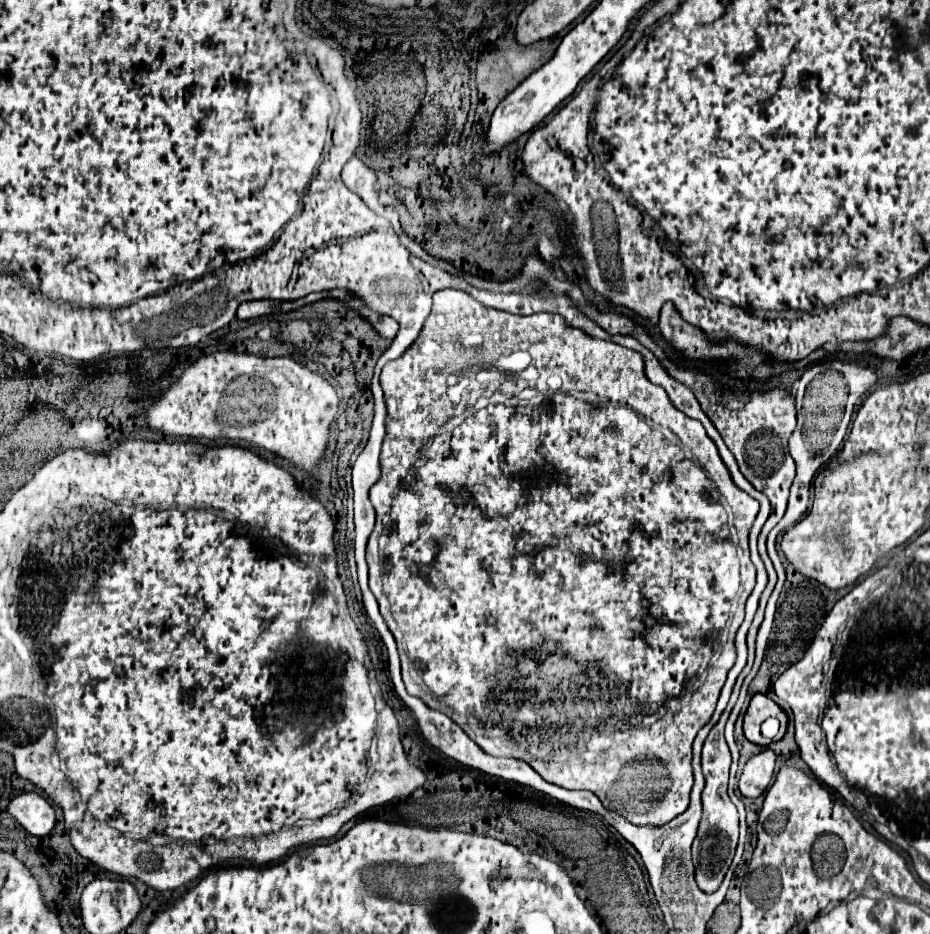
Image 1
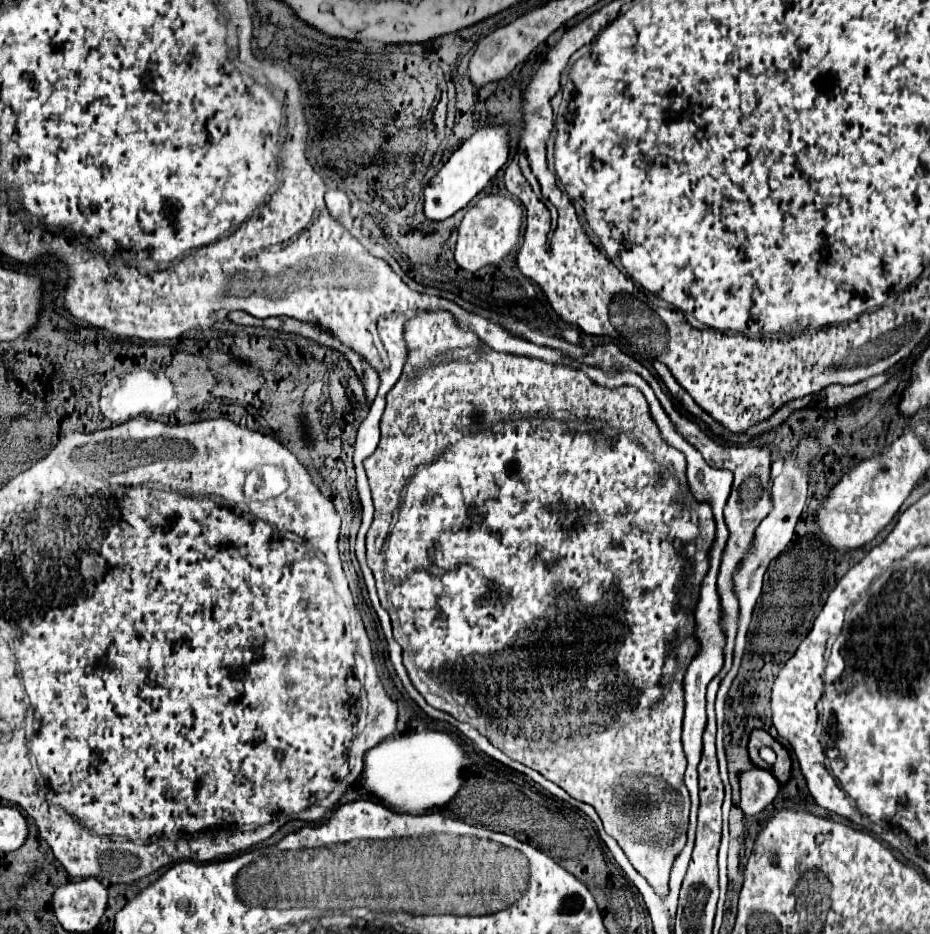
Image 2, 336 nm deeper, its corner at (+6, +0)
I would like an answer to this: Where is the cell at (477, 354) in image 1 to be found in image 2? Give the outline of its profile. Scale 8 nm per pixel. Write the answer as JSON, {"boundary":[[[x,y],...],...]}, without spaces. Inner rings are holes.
{"boundary":[[[445,310],[421,312],[413,320],[407,320],[403,336],[407,342],[407,362],[403,366],[401,378],[387,394],[387,406],[381,418],[381,442],[377,450],[364,460],[363,465],[375,504],[375,520],[366,535],[367,564],[374,575],[381,605],[390,616],[393,636],[402,648],[405,670],[413,686],[433,708],[449,712],[459,722],[471,724],[493,746],[497,746],[513,760],[517,760],[517,756],[521,756],[521,748],[529,748],[529,744],[545,744],[545,740],[549,740],[549,744],[557,744],[557,740],[569,740],[569,744],[561,744],[561,748],[553,748],[553,752],[547,752],[547,760],[541,760],[541,764],[529,764],[529,768],[537,770],[547,780],[561,786],[573,798],[591,804],[601,818],[605,832],[621,844],[623,852],[629,856],[637,872],[641,872],[641,876],[647,878],[647,882],[655,888],[657,894],[665,896],[669,870],[675,856],[685,846],[689,824],[689,792],[683,784],[685,754],[681,744],[681,722],[685,702],[681,686],[683,682],[679,676],[683,660],[679,658],[679,654],[685,658],[689,666],[689,660],[693,660],[693,656],[697,656],[697,652],[701,650],[699,640],[693,632],[693,608],[697,608],[697,596],[701,592],[701,584],[697,582],[701,582],[705,572],[709,572],[709,548],[715,540],[715,520],[711,506],[709,502],[697,502],[689,496],[689,486],[685,478],[685,454],[677,452],[675,448],[665,444],[665,440],[661,440],[661,432],[655,420],[651,418],[647,400],[641,394],[641,390],[633,386],[605,388],[589,380],[583,370],[577,370],[573,366],[549,364],[545,360],[537,360],[531,356],[495,352],[487,344],[481,344],[473,330],[463,328],[455,320],[455,316],[451,316],[451,312]],[[471,392],[473,400],[469,396]],[[565,406],[579,406],[585,418],[565,420]],[[493,418],[501,424],[493,424]],[[471,426],[473,430],[481,430],[487,426],[493,428],[471,434]],[[597,440],[601,440],[601,456],[597,456]],[[655,456],[667,460],[675,468],[675,474],[667,462],[657,460]],[[677,480],[681,488],[677,488]],[[395,482],[407,482],[403,498],[401,494],[391,492],[391,484]],[[683,488],[685,500],[693,512],[693,520],[697,514],[701,530],[705,532],[705,536],[699,540],[697,554],[695,540],[699,536],[699,528],[691,522],[689,508],[681,504]],[[689,588],[693,596],[689,596]],[[681,592],[691,602],[691,610],[689,602],[685,602],[685,598],[681,600]],[[681,602],[685,602],[685,608],[681,606]],[[681,634],[683,642],[679,644]],[[668,656],[671,660],[665,660]],[[539,668],[545,668],[543,674],[539,674]],[[677,678],[679,682],[675,682]],[[577,736],[581,736],[581,740],[577,740]]]}

